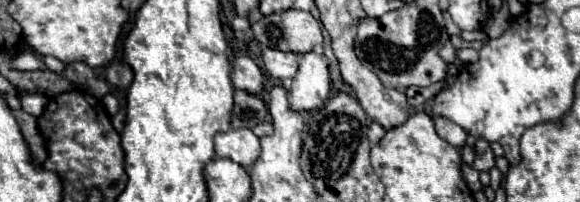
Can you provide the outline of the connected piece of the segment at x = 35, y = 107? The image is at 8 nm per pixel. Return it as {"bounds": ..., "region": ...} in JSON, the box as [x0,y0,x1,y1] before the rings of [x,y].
{"bounds":[20,93,46,117],"region":[[[24,93],[22,97],[20,97],[20,103],[22,103],[22,109],[26,111],[26,113],[30,113],[30,115],[34,115],[34,117],[38,117],[42,111],[44,111],[44,107],[46,107],[46,97],[42,97],[42,95],[30,95],[30,93]]]}

